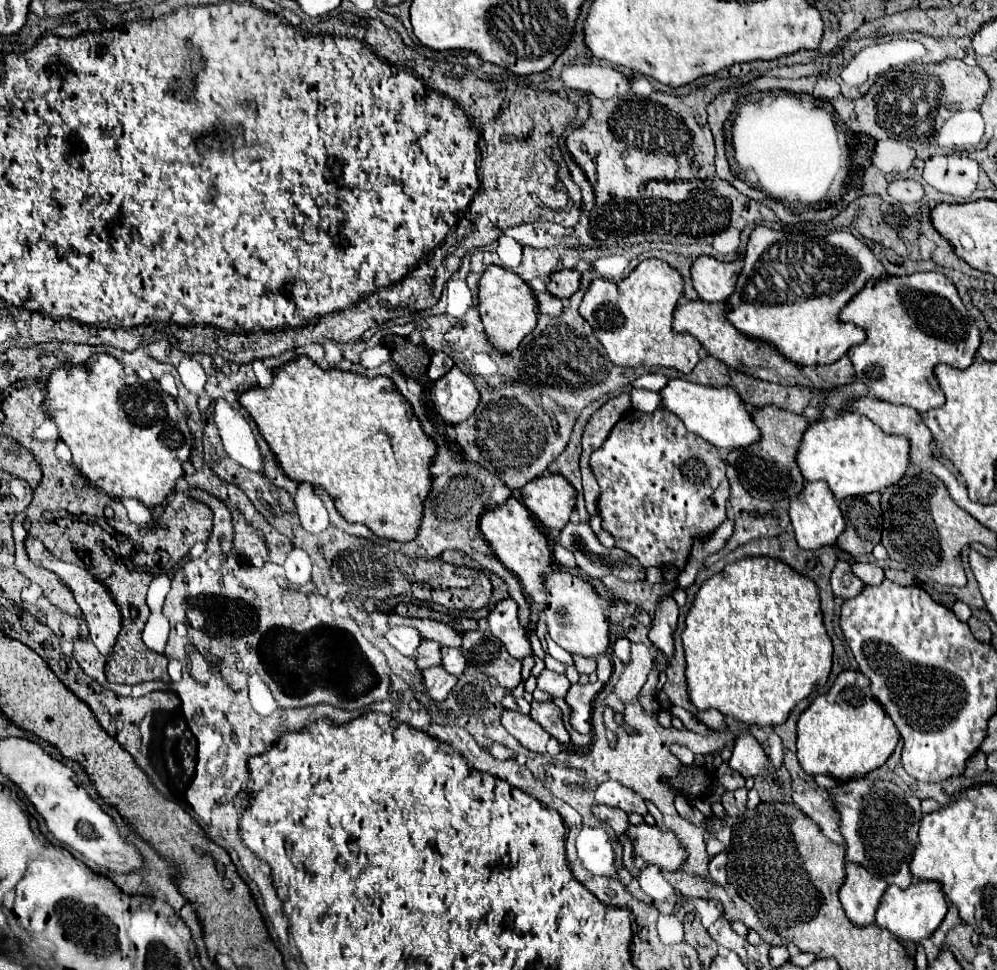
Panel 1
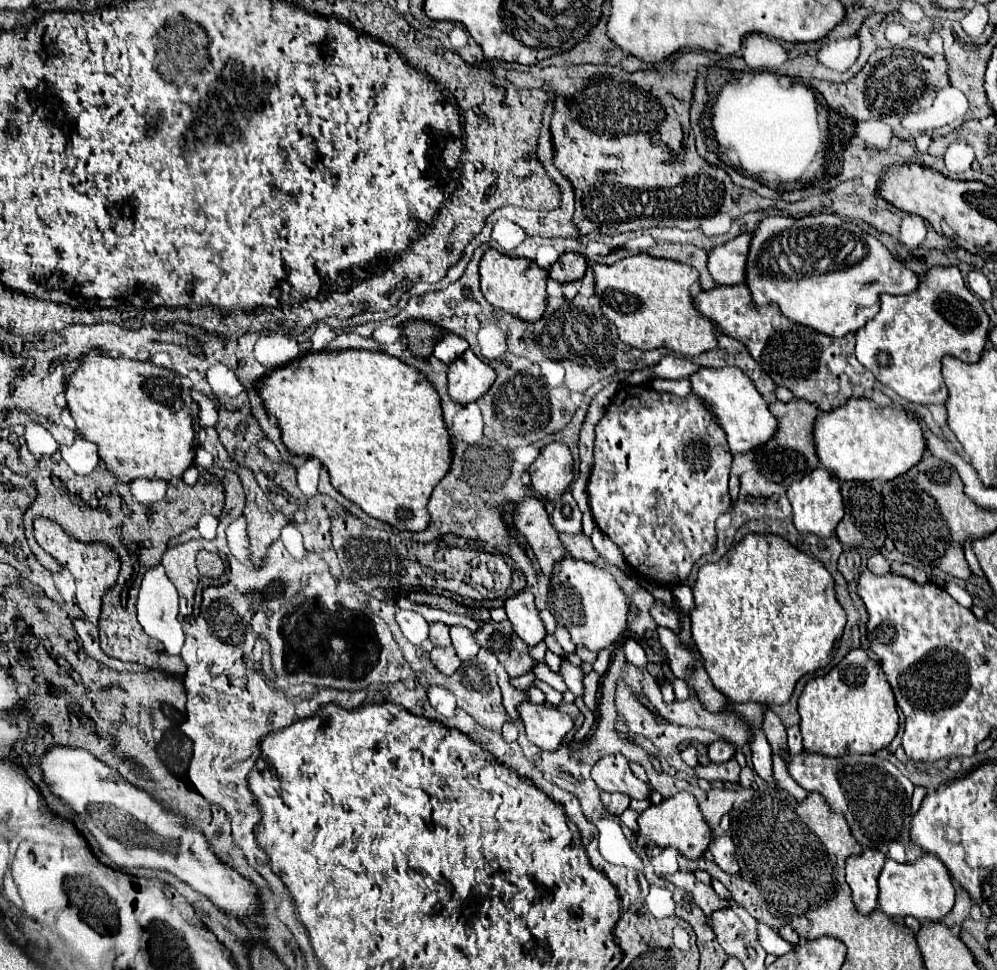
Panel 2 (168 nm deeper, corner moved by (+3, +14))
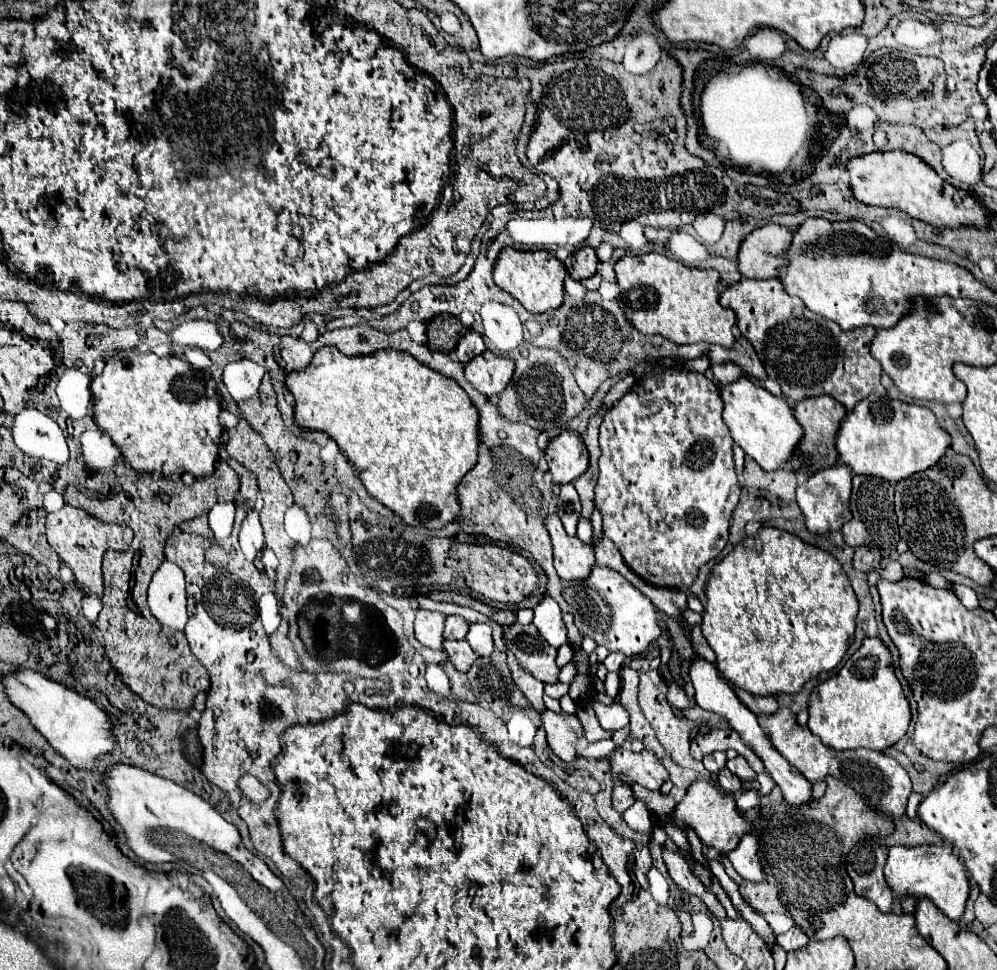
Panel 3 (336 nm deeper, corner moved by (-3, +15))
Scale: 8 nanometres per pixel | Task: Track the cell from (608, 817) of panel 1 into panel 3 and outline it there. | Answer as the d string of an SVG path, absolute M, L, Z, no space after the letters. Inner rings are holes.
M615 785L613 789L613 807L615 811L619 811L621 815L635 803L635 797L633 797L633 791L629 785Z

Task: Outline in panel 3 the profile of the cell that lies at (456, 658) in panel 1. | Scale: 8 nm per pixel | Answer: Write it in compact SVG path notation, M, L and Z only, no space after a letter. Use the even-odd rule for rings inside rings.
M487 623L471 625L471 629L467 633L467 641L471 643L471 647L477 655L491 655L493 649L495 649L491 627Z

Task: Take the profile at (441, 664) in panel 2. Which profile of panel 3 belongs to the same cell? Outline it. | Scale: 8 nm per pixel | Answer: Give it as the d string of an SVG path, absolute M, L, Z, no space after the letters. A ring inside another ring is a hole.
M455 639L445 641L445 651L447 651L449 661L453 663L453 667L455 667L457 671L461 671L461 673L467 673L469 667L471 667L471 665L475 663L475 659L477 659L475 651L471 649L471 645L469 645L465 639L461 639L461 641L455 641Z

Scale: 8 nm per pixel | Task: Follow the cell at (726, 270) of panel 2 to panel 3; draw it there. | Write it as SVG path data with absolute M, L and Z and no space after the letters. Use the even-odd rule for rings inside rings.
M763 225L747 235L739 249L739 271L749 279L779 277L779 269L787 267L787 249L793 231L781 225Z

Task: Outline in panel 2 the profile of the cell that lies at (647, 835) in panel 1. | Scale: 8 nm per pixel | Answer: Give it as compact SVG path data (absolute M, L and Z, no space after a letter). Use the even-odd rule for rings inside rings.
M679 792L679 794L663 800L657 806L649 806L647 810L643 810L639 814L637 824L639 824L639 834L647 836L655 846L659 846L659 848L671 846L689 860L701 858L701 854L707 850L707 846L711 842L711 830L709 830L707 822L703 820L695 798L689 792Z

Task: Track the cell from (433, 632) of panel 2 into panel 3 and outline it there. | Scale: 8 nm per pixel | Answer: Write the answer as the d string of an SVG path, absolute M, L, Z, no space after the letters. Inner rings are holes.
M447 617L447 623L445 623L445 639L465 639L467 635L467 629L469 629L469 621L465 621L463 617Z

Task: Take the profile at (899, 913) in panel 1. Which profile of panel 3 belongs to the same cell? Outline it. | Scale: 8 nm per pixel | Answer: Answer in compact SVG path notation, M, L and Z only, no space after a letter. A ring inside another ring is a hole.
M949 843L943 845L917 845L917 847L889 847L885 877L893 887L897 897L915 895L929 897L949 919L959 921L965 913L965 903L969 897L969 879L967 869L961 859L955 855Z

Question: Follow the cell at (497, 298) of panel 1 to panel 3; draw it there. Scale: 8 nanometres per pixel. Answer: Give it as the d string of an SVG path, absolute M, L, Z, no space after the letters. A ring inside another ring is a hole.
M505 247L499 255L493 269L495 283L511 293L529 313L545 313L549 309L557 309L563 303L563 281L567 277L565 265L551 251L517 251L513 247Z

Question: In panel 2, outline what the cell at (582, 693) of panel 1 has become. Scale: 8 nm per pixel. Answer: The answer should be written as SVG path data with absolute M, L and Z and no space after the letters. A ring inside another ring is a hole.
M589 672L589 674L583 678L583 700L585 700L585 706L587 706L589 710L595 710L595 708L597 708L599 680L601 680L601 676L595 674L595 672Z

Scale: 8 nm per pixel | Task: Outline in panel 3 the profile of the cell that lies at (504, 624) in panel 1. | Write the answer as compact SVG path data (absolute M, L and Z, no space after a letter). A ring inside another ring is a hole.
M545 595L543 601L533 609L533 613L533 623L539 629L539 633L549 641L549 645L561 647L563 643L567 643L567 627L563 623L563 613L557 601Z

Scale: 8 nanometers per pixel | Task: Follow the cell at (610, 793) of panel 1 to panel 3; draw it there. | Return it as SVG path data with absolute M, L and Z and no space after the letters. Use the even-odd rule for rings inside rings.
M619 747L611 755L611 773L627 785L639 783L651 791L659 791L659 787L669 779L667 769L649 749L633 753L627 747Z

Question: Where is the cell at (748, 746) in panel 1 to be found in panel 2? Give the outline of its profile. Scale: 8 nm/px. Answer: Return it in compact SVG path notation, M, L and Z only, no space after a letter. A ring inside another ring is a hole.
M717 740L717 742L709 744L709 758L711 758L711 762L717 762L717 764L727 762L729 758L733 758L733 754L735 754L735 746L729 744L727 740Z

